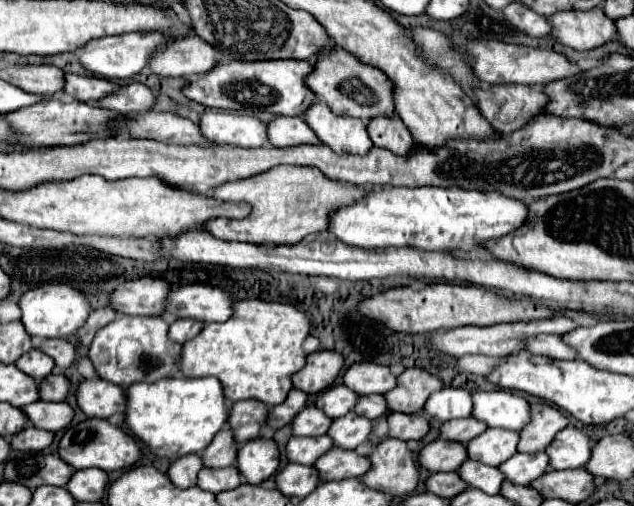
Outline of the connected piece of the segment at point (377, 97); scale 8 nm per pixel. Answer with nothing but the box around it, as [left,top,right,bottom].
[305,47,395,119]

